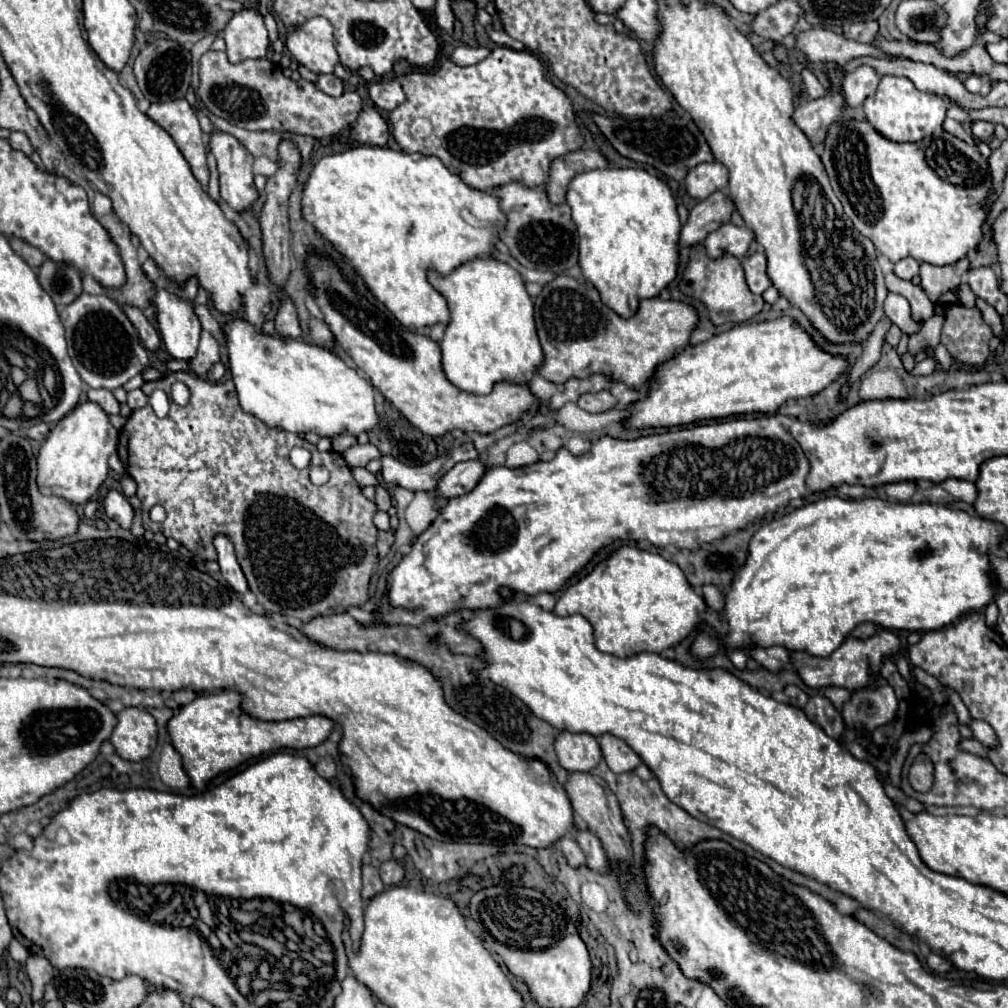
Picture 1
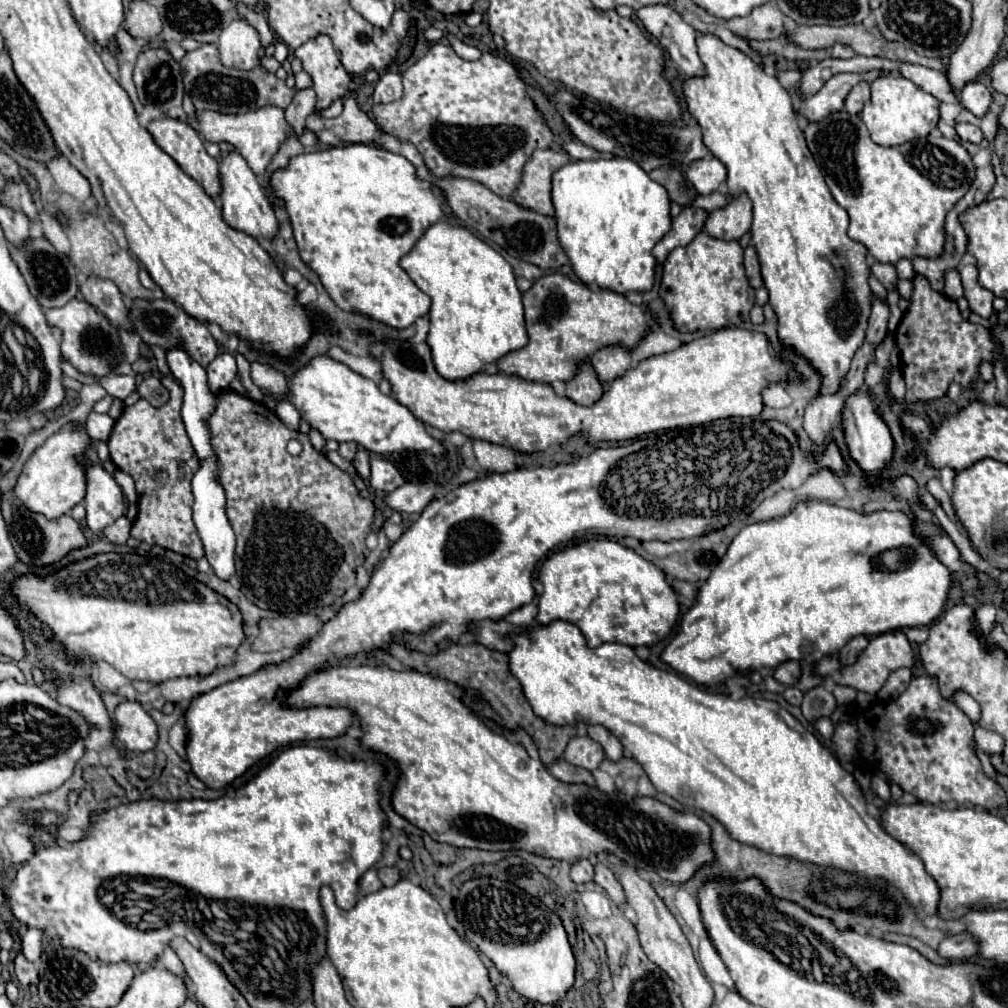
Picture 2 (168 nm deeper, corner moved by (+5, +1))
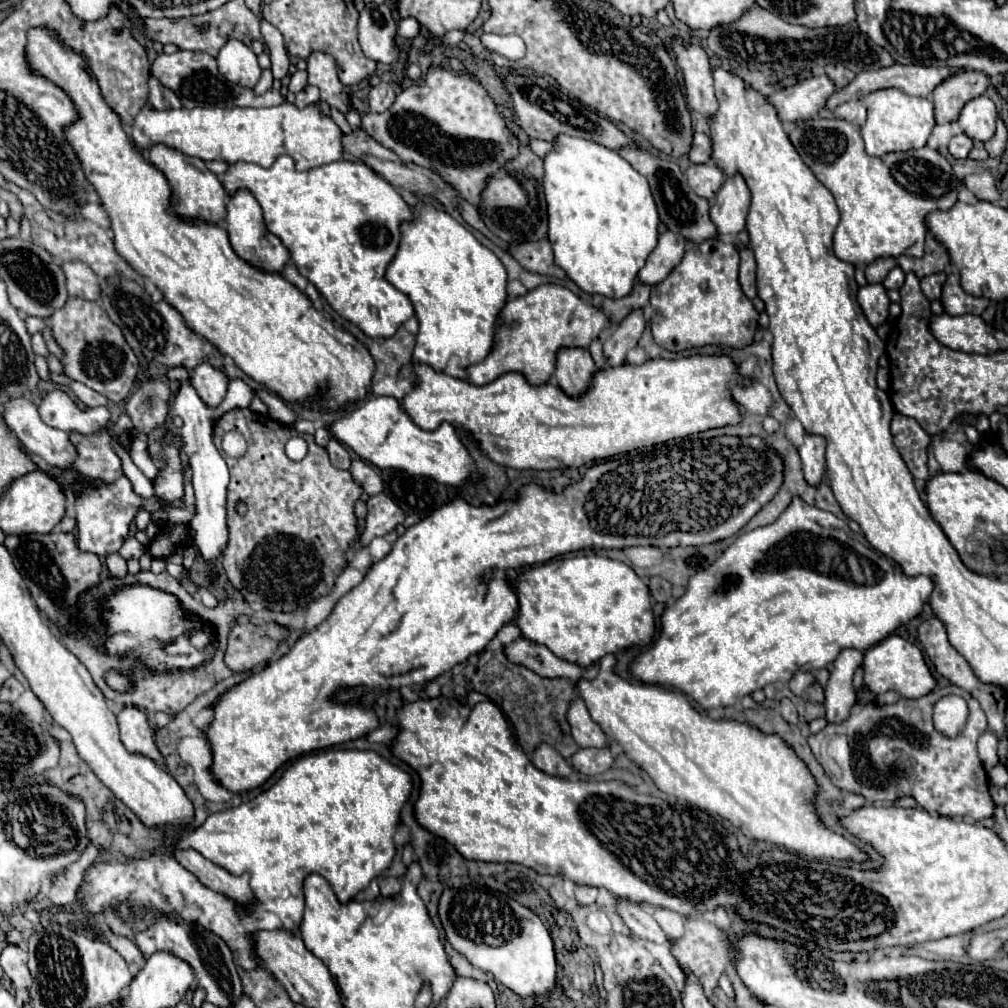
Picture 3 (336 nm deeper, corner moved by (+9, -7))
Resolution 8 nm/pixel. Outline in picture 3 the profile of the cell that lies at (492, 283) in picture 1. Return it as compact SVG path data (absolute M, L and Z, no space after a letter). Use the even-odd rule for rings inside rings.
M426 204L412 206L414 222L402 224L402 240L400 248L386 270L386 280L404 292L414 308L416 318L420 322L420 332L416 336L414 362L422 362L432 366L436 372L444 372L446 362L452 354L460 356L460 366L468 368L470 364L482 362L492 346L498 330L498 314L506 306L506 270L494 252L484 248L462 224L458 224L450 214L430 208Z

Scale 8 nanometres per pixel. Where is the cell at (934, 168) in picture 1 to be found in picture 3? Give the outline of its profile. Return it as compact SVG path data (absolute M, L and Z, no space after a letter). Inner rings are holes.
M810 118L796 126L788 136L814 176L832 192L840 210L840 224L834 234L834 254L854 266L868 266L878 258L898 258L902 254L922 258L928 232L926 216L936 210L950 210L958 202L962 182L956 178L950 162L938 150L928 146L874 158L864 150L860 128L840 118Z

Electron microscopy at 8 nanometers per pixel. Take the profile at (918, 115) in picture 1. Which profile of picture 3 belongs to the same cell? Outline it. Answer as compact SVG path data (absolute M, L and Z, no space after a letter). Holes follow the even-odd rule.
M884 88L878 92L870 92L862 100L868 108L868 120L860 128L862 138L866 142L866 152L870 156L884 156L888 152L922 148L934 128L934 106L926 98L908 96L898 88Z

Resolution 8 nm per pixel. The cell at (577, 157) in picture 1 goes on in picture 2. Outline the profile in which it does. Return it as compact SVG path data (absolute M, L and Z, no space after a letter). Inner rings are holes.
M534 150L530 160L522 168L522 180L510 198L514 204L526 210L534 210L542 216L554 216L554 206L550 198L550 176L570 160L568 154L560 150Z

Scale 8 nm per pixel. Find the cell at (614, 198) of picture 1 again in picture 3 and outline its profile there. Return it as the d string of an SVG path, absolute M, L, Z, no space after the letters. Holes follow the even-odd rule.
M560 134L554 152L544 158L544 192L548 202L548 240L554 250L554 262L588 294L622 298L634 290L640 266L658 242L658 210L648 180L638 174L618 152L594 142Z

